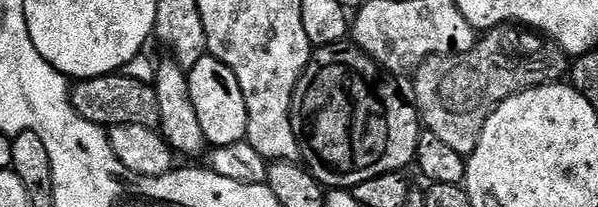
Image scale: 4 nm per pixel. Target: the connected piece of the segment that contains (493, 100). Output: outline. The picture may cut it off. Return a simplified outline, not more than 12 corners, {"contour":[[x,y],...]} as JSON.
{"contour":[[508,50],[470,52],[417,66],[414,105],[454,152],[473,154],[510,96],[569,77],[570,58]]}

